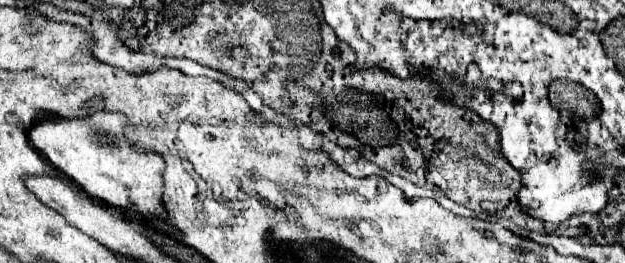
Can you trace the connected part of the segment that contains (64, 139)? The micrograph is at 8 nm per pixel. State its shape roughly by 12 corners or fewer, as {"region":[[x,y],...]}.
{"region":[[125,116],[49,118],[33,146],[91,198],[165,216],[165,162]]}

